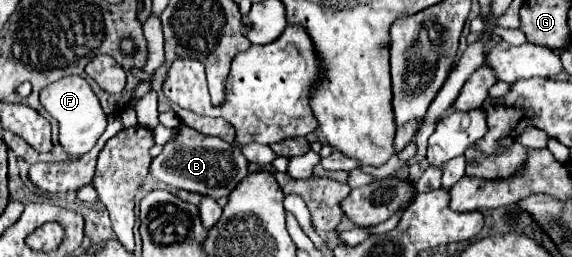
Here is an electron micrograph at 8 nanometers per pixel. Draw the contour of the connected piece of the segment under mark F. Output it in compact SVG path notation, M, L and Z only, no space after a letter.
M80 75L63 77L42 89L39 98L44 109L60 123L60 145L70 155L84 155L96 145L98 137L106 129L108 115L102 111L96 95L92 93L90 85L84 78Z

